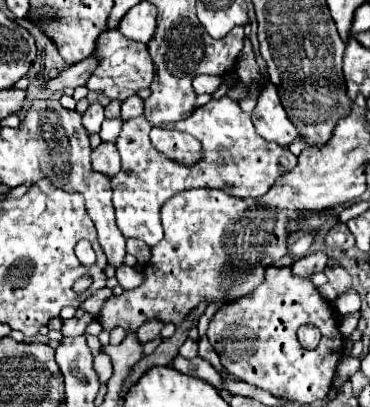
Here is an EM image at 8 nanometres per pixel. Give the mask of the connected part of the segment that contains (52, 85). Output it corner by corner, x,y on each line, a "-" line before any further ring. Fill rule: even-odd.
85,58
83,62
77,62
69,68
65,68
57,78
51,78
47,80
47,88
51,92
57,92
57,90
63,90
63,88
77,88
77,86
85,86
91,70
95,70
95,58

